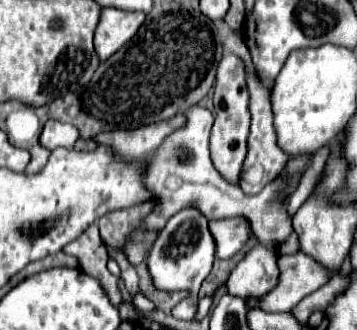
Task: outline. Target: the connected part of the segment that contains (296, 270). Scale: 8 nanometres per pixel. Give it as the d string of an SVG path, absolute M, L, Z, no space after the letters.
M301 252L295 256L281 256L279 270L281 276L275 290L265 294L261 302L251 300L249 306L263 308L265 312L289 312L301 302L301 298L325 286L333 274L329 268L321 266L321 262Z

